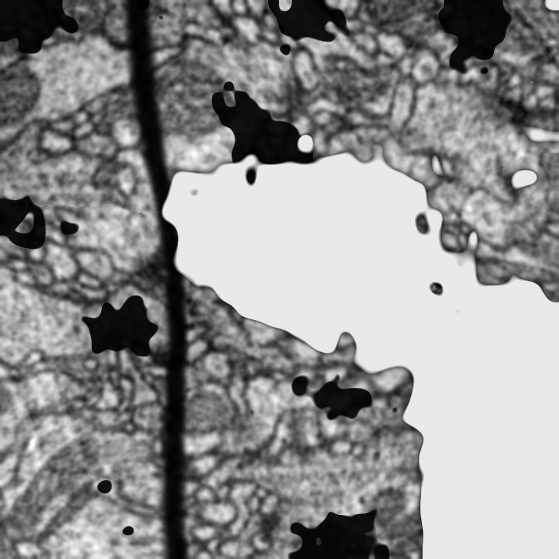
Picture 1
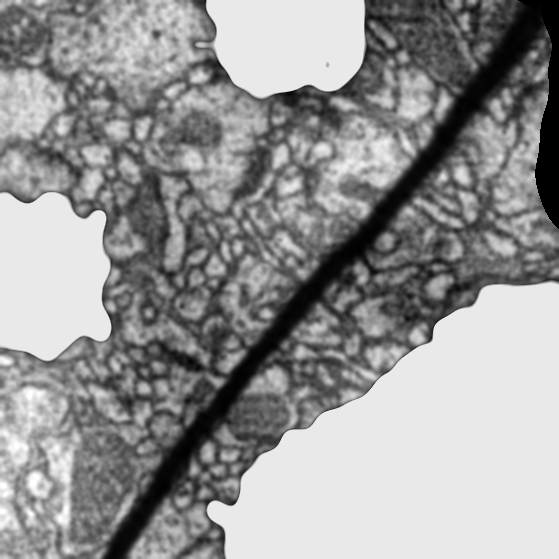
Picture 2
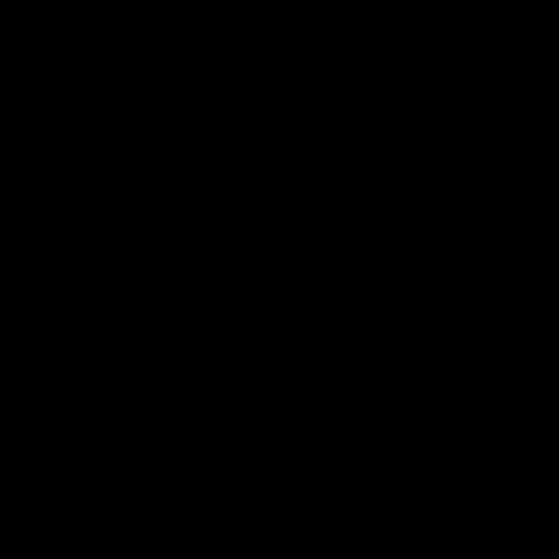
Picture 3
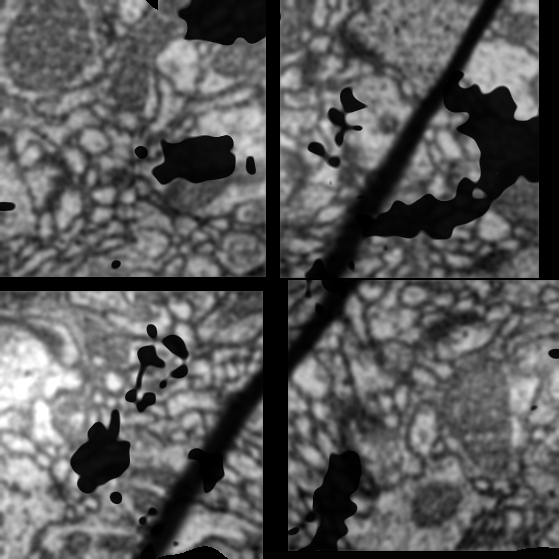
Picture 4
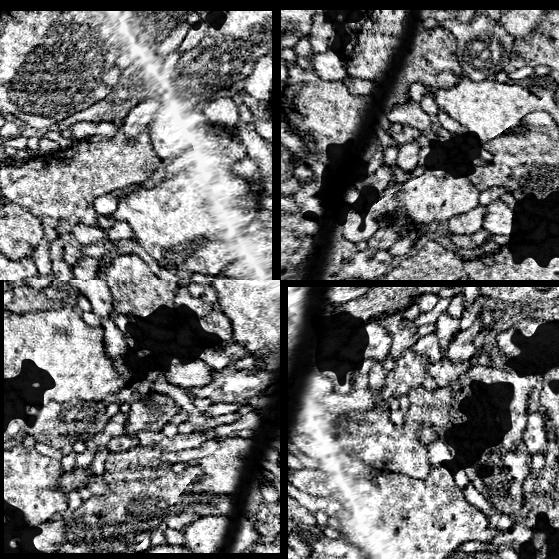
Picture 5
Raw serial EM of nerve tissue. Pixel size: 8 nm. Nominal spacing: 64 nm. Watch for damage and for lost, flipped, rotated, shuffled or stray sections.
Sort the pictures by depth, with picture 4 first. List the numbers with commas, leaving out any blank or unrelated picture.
4, 2, 5, 1

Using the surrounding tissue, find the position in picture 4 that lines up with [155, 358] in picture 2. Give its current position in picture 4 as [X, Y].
[412, 290]

